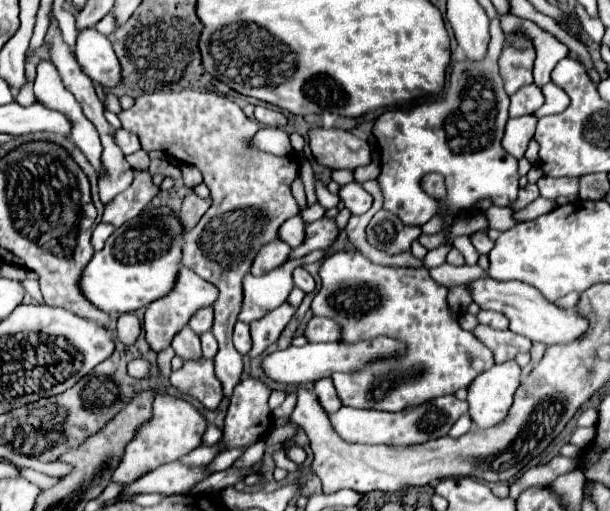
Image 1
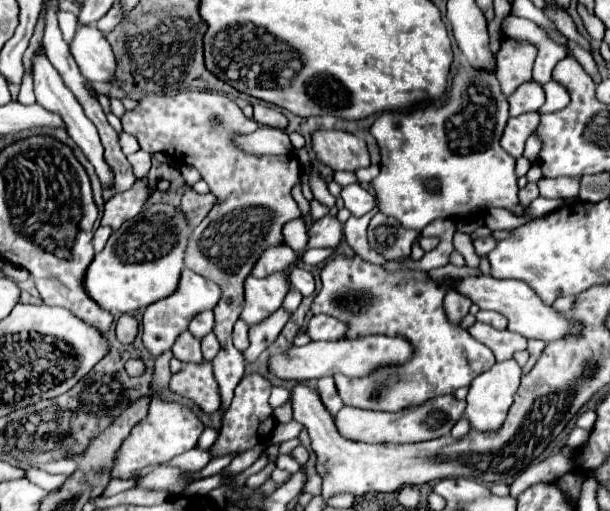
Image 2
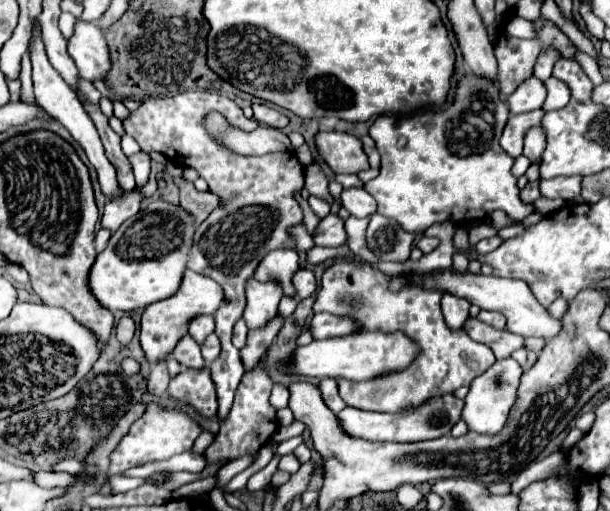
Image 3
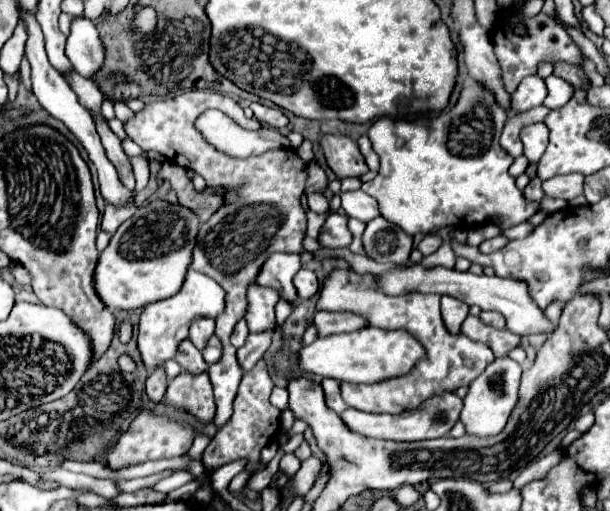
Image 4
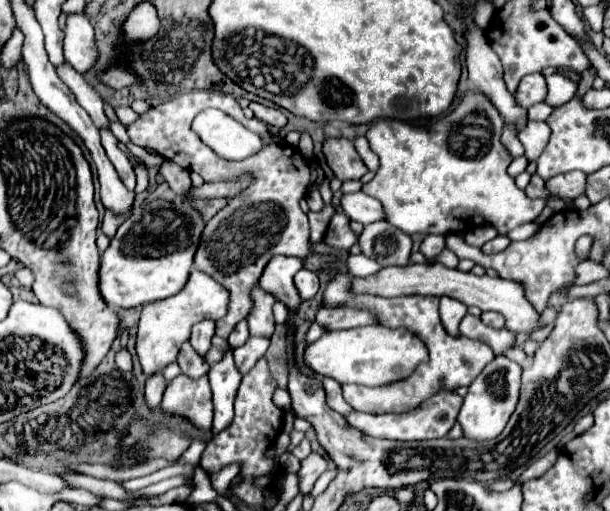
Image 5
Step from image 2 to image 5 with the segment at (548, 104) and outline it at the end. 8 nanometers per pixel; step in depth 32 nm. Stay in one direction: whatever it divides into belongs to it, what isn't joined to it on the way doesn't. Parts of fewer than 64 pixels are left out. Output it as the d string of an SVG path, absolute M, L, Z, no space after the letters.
M552 74L550 78L546 78L548 84L548 96L546 96L546 104L550 104L552 108L566 104L574 94L576 94L576 84L560 74Z

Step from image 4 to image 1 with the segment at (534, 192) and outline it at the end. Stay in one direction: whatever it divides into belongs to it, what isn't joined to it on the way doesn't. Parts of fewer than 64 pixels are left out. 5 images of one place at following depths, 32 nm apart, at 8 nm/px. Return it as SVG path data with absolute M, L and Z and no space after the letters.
M528 184L528 186L520 188L518 198L516 198L516 204L510 204L510 210L520 210L520 208L528 206L530 202L534 202L538 196L540 196L538 186L536 186L536 184Z

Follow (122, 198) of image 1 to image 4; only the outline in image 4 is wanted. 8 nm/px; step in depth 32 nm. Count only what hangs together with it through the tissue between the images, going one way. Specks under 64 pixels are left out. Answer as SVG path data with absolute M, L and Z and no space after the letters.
M134 198L128 200L126 204L122 204L122 206L110 206L110 204L108 204L106 210L104 210L104 216L102 216L102 224L100 224L102 230L114 234L124 220L128 220L130 216L134 216L136 208L138 208L138 206L136 206Z

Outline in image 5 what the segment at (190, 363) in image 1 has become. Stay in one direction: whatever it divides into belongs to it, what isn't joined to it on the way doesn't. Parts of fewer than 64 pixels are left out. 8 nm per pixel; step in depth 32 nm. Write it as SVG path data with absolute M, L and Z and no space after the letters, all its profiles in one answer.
M180 374L172 382L168 382L160 406L164 412L180 414L192 420L202 430L208 430L212 426L214 408L206 376L200 376L200 380L192 380Z

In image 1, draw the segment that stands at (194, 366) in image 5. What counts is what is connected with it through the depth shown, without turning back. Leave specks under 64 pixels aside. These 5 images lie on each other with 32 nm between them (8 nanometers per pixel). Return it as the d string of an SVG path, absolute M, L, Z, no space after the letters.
M186 326L182 328L174 338L172 338L172 348L176 350L178 356L182 356L184 360L194 360L200 358L200 338Z

